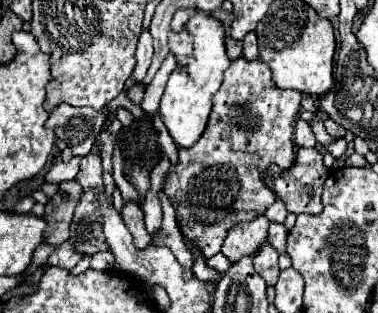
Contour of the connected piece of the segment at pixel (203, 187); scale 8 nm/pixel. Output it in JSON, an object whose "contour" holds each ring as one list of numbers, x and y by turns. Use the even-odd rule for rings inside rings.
{"contour":[[238,58,226,70,224,82,220,90,214,94,214,108,204,134,192,148,178,152,178,164,170,172,164,186,164,194,176,210,176,222,184,238,192,246,196,246,206,258,220,252,222,242,232,226,262,216,264,210,276,202,274,192,262,180,262,174,272,164,276,164,282,170,288,170,292,166,296,156,294,126,300,116,300,100,300,92,276,88,276,84,270,78,270,70,262,60,246,62,244,58]]}

